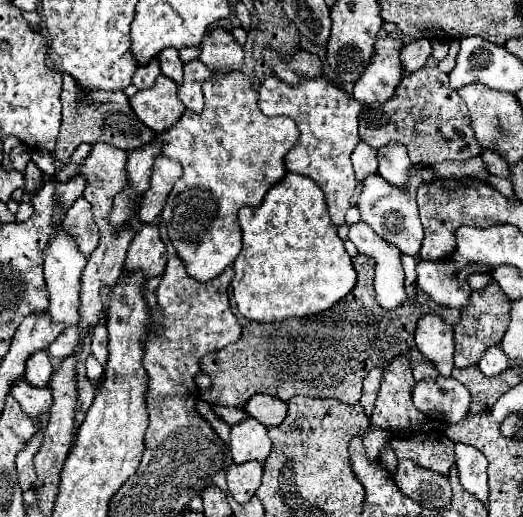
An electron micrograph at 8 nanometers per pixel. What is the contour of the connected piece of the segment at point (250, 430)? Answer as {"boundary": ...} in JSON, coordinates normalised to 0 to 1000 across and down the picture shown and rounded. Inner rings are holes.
{"boundary":[[[470,810],[444,826],[440,834],[440,876],[447,896],[470,892],[497,892],[505,896],[520,861],[509,841],[509,826],[489,810]]]}

